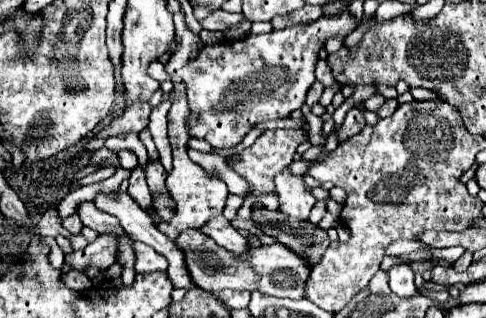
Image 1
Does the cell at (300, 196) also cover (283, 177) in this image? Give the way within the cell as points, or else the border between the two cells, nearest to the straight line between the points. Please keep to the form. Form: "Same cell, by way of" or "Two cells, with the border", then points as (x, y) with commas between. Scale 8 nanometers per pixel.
Same cell, by way of (295, 185)

